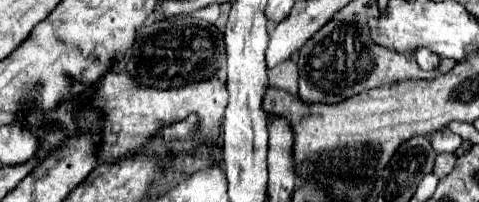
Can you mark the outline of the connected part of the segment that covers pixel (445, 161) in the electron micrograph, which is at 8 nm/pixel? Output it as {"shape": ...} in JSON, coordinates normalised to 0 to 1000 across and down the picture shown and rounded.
{"shape":[[[937,752],[916,762],[916,772],[912,772],[912,802],[908,802],[908,851],[904,851],[904,861],[908,861],[916,891],[933,881],[933,871],[946,851],[950,802],[954,802],[954,772],[950,772],[950,762],[937,762]]]}

